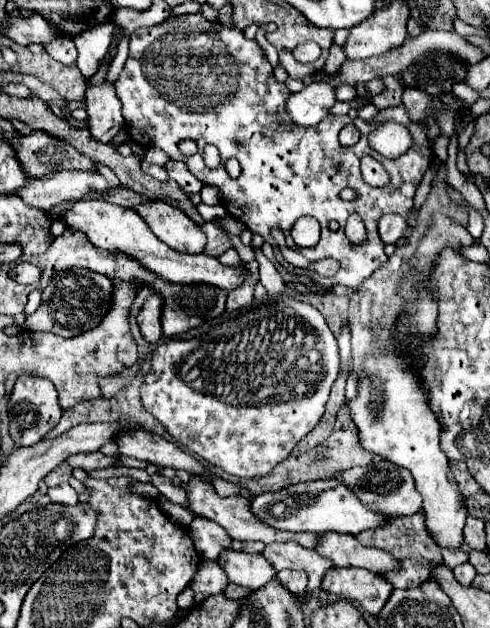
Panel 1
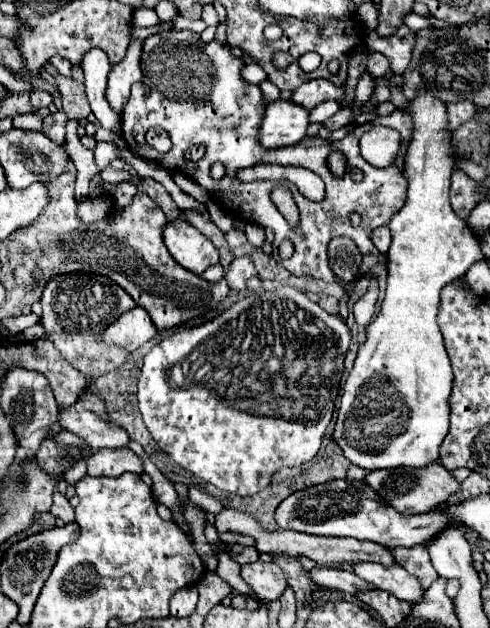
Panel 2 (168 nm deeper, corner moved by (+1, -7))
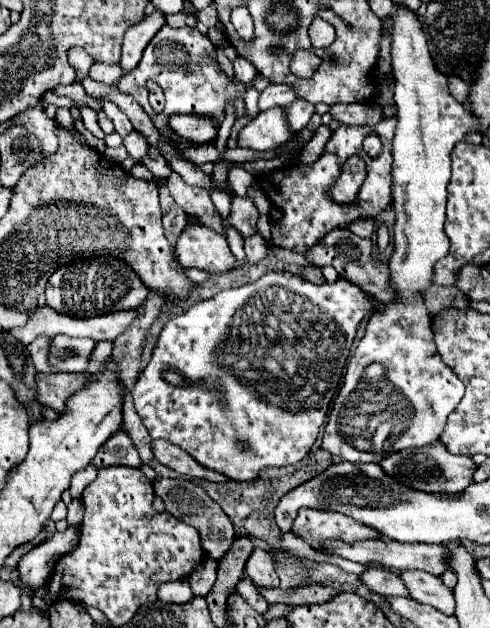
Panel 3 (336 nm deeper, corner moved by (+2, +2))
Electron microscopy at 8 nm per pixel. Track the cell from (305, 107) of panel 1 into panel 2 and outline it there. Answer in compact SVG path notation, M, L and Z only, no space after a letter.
M275 100L267 104L265 118L261 122L259 142L265 148L297 144L309 126L309 110L287 100Z

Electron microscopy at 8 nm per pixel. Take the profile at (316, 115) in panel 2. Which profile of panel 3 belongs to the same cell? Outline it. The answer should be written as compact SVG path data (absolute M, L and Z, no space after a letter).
M296 99L292 105L286 105L284 111L288 111L288 129L292 129L292 133L298 133L314 115L314 105L304 99Z

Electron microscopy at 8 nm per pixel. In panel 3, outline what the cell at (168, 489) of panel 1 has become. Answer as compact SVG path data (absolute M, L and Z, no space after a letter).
M306 585L306 587L298 587L298 589L280 589L280 587L262 589L262 587L258 587L258 591L270 605L286 603L286 605L294 605L294 607L308 605L308 603L324 603L338 595L338 591L334 591L332 587L324 587L324 585Z

